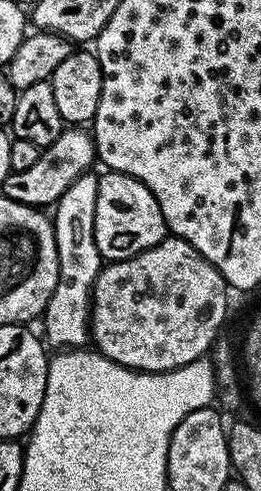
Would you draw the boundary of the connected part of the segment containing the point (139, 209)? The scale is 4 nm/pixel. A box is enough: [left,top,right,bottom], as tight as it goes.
[95,172,167,262]

